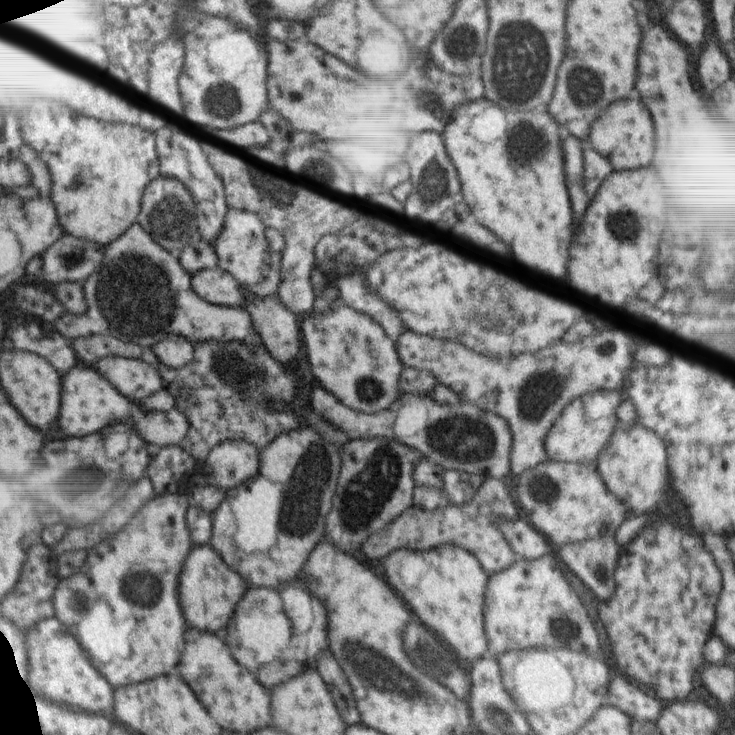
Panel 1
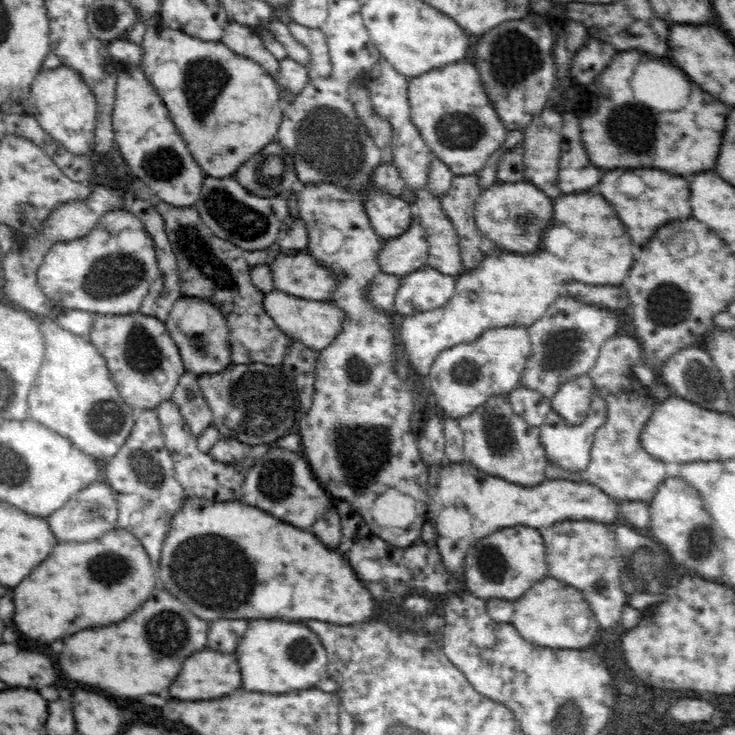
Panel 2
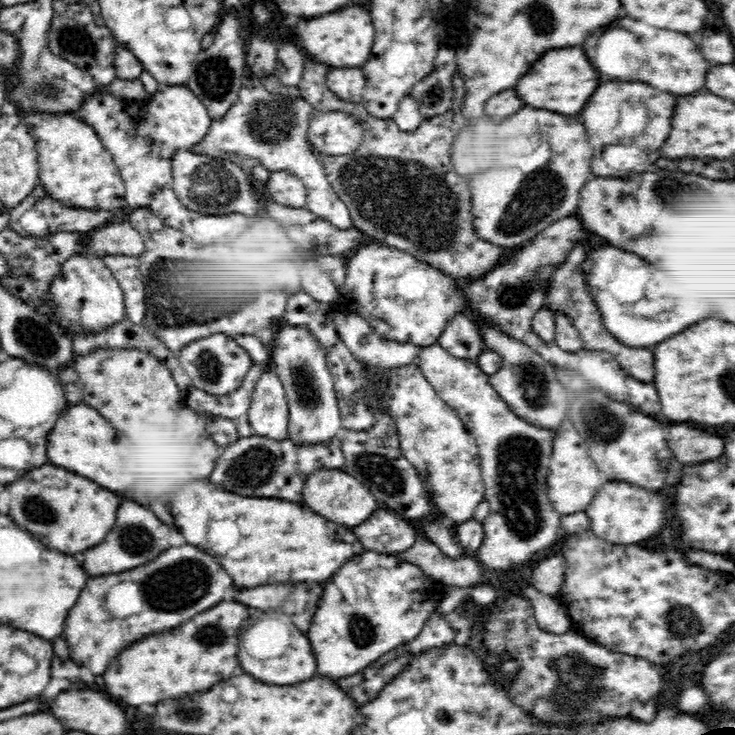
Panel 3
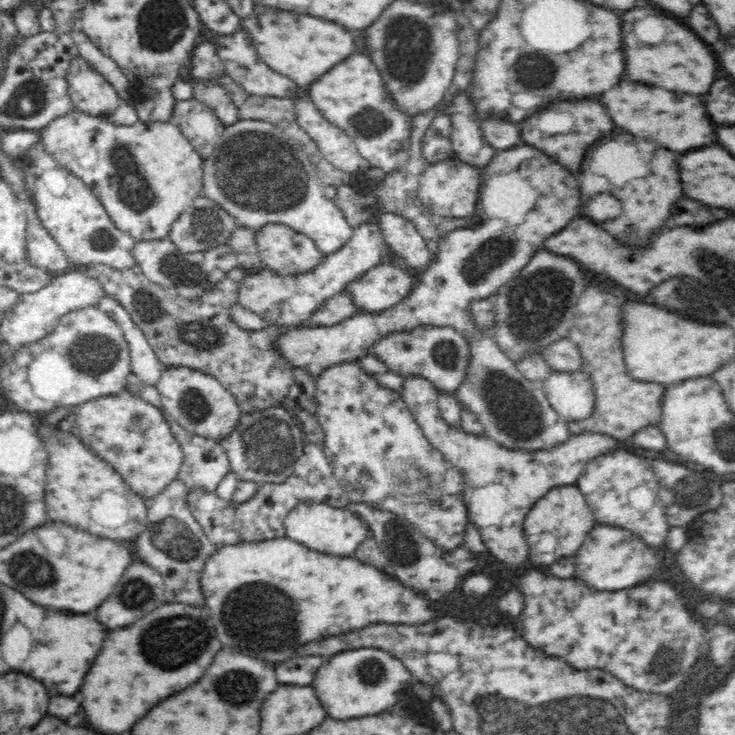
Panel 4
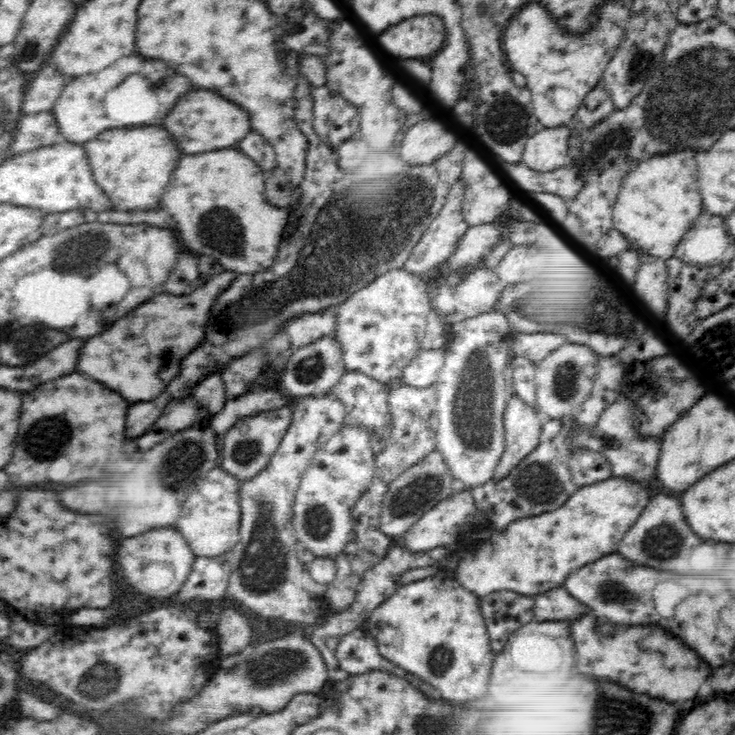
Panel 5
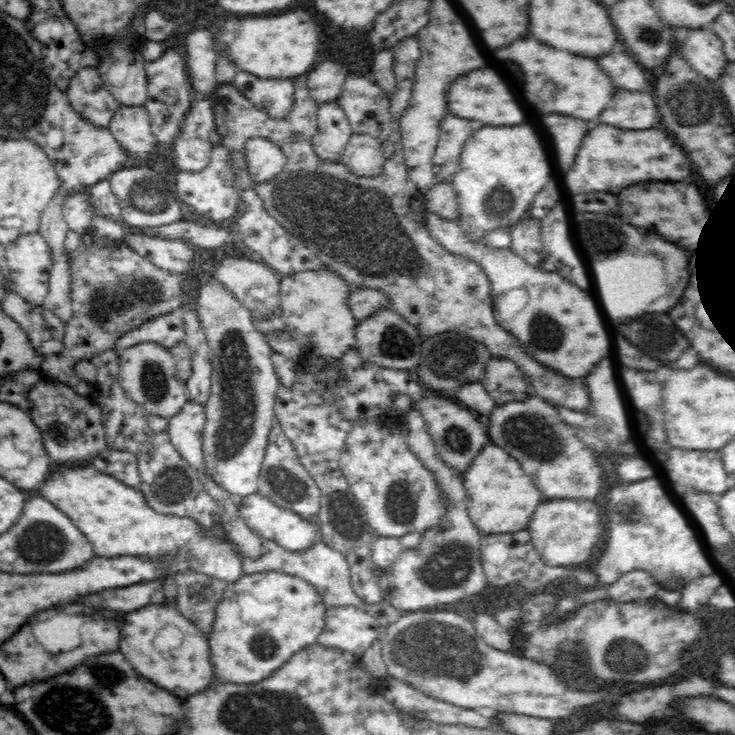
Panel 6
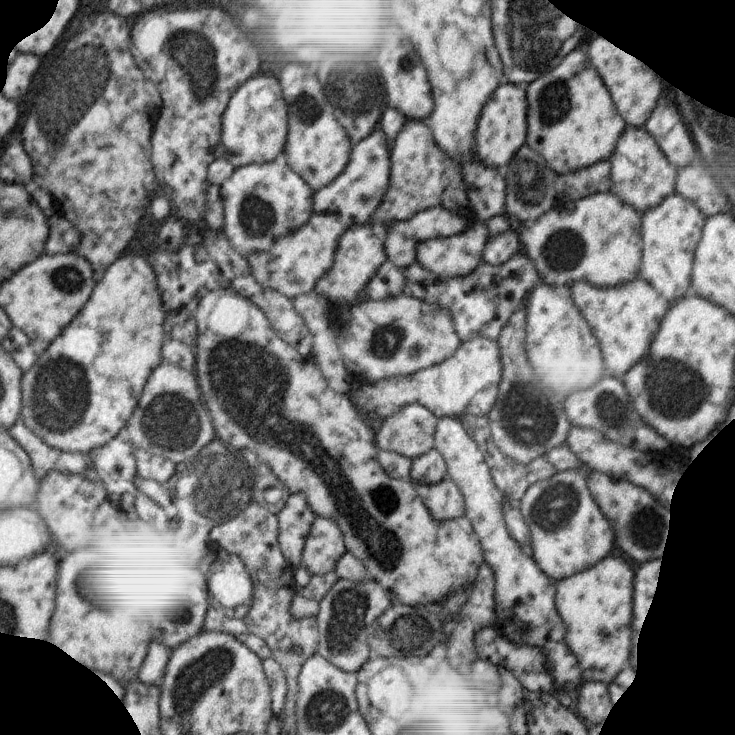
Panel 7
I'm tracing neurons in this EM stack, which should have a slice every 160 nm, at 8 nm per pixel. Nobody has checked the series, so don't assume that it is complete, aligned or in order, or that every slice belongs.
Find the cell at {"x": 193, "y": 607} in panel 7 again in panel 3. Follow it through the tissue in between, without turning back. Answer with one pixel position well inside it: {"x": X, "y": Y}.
{"x": 137, "y": 394}

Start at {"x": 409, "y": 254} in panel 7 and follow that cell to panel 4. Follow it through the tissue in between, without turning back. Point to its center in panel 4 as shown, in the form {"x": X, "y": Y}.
{"x": 571, "y": 394}

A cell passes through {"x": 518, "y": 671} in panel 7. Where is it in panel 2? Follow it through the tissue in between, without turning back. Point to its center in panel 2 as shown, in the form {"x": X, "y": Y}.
{"x": 329, "y": 145}

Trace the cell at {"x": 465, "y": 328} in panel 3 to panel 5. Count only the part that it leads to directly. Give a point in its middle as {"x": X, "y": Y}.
{"x": 314, "y": 368}

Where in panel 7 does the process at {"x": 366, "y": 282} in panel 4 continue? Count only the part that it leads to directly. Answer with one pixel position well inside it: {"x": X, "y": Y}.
{"x": 409, "y": 432}

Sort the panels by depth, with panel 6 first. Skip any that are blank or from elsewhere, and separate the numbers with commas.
6, 5, 3, 1, 4, 2, 7

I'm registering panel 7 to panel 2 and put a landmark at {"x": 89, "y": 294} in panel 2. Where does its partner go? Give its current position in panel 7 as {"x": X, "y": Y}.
{"x": 180, "y": 681}

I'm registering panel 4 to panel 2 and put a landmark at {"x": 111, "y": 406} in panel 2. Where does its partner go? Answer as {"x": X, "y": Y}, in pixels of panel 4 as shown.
{"x": 126, "y": 487}

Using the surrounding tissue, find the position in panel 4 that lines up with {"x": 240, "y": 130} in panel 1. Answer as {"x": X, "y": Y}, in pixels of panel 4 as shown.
{"x": 128, "y": 355}

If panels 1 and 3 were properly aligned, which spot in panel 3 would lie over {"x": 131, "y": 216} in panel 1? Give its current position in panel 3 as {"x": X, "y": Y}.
{"x": 197, "y": 144}

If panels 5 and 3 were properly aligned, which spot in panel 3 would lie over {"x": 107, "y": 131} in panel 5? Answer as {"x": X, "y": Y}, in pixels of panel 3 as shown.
{"x": 646, "y": 81}

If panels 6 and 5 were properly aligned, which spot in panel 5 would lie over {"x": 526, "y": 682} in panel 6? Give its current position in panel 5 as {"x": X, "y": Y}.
{"x": 184, "y": 707}

